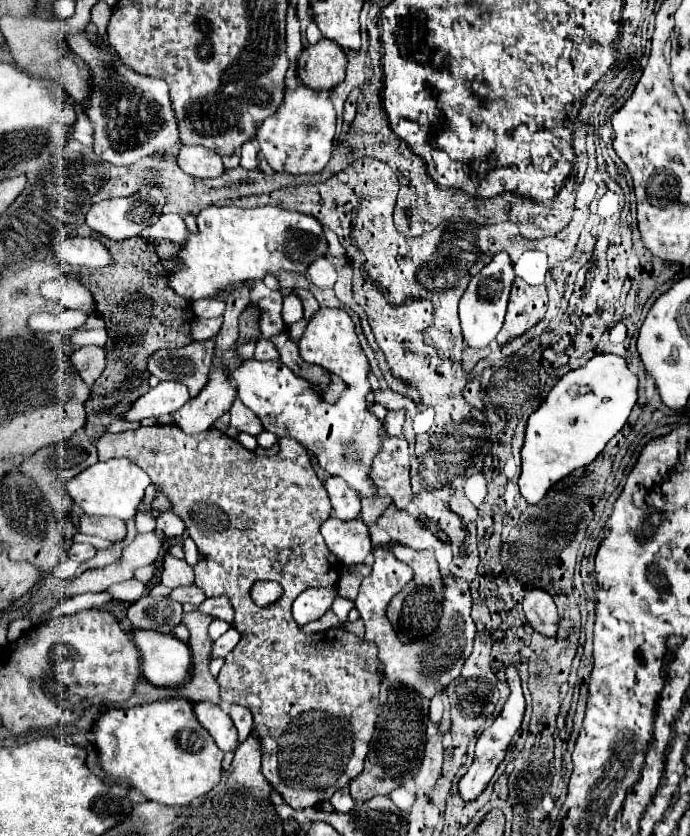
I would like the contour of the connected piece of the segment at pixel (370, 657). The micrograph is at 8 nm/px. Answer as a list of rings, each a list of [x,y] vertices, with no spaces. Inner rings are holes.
[[[168,424],[168,426],[140,426],[138,430],[132,432],[122,432],[122,434],[104,434],[98,442],[98,458],[100,460],[110,460],[110,458],[130,458],[134,464],[138,464],[150,478],[152,484],[156,484],[174,504],[174,512],[184,520],[186,530],[190,534],[190,538],[196,542],[198,550],[200,550],[200,562],[194,566],[194,574],[196,574],[196,584],[204,590],[206,598],[212,596],[226,596],[234,608],[234,622],[230,624],[234,630],[238,630],[240,634],[240,642],[236,644],[236,648],[226,656],[226,662],[218,674],[218,686],[220,686],[220,698],[226,704],[240,704],[246,706],[252,714],[254,714],[254,726],[252,726],[252,734],[260,740],[260,748],[262,748],[262,774],[266,776],[266,780],[272,784],[272,788],[276,792],[282,794],[284,802],[292,808],[308,808],[308,806],[316,806],[320,802],[326,802],[332,798],[332,794],[340,788],[348,788],[348,784],[364,770],[364,758],[368,752],[368,742],[374,734],[374,726],[376,726],[376,708],[380,704],[380,690],[382,690],[382,674],[380,674],[380,664],[378,664],[378,648],[372,642],[366,642],[362,638],[358,638],[356,634],[350,634],[346,630],[324,630],[324,632],[302,632],[302,628],[294,622],[294,618],[290,616],[290,606],[294,602],[294,598],[298,594],[302,594],[306,588],[314,588],[314,586],[336,586],[338,578],[340,578],[340,564],[338,558],[334,558],[334,554],[330,554],[330,550],[326,550],[324,538],[320,534],[320,524],[330,516],[332,506],[330,500],[326,498],[326,490],[322,486],[322,480],[316,476],[312,464],[310,464],[310,456],[304,450],[304,446],[300,442],[294,442],[294,438],[280,438],[280,452],[272,458],[266,456],[258,456],[250,450],[246,450],[244,446],[240,446],[234,438],[226,436],[224,432],[212,428],[206,434],[196,434],[194,438],[186,438],[186,434],[182,434],[178,430],[178,426]],[[258,580],[276,580],[282,588],[284,594],[280,596],[280,600],[276,600],[274,604],[268,606],[258,606],[256,602],[252,602],[250,590]]]

